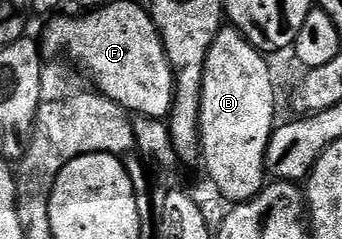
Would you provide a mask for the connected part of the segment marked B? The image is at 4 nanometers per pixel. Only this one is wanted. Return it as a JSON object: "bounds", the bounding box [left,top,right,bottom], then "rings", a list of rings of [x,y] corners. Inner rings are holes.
{"bounds":[198,28,276,204],"rings":[[[222,28],[207,53],[203,68],[202,103],[199,106],[198,137],[200,162],[206,165],[205,177],[211,178],[227,203],[237,204],[256,197],[267,181],[266,149],[276,125],[274,93],[267,55],[254,47],[239,30]]]}

